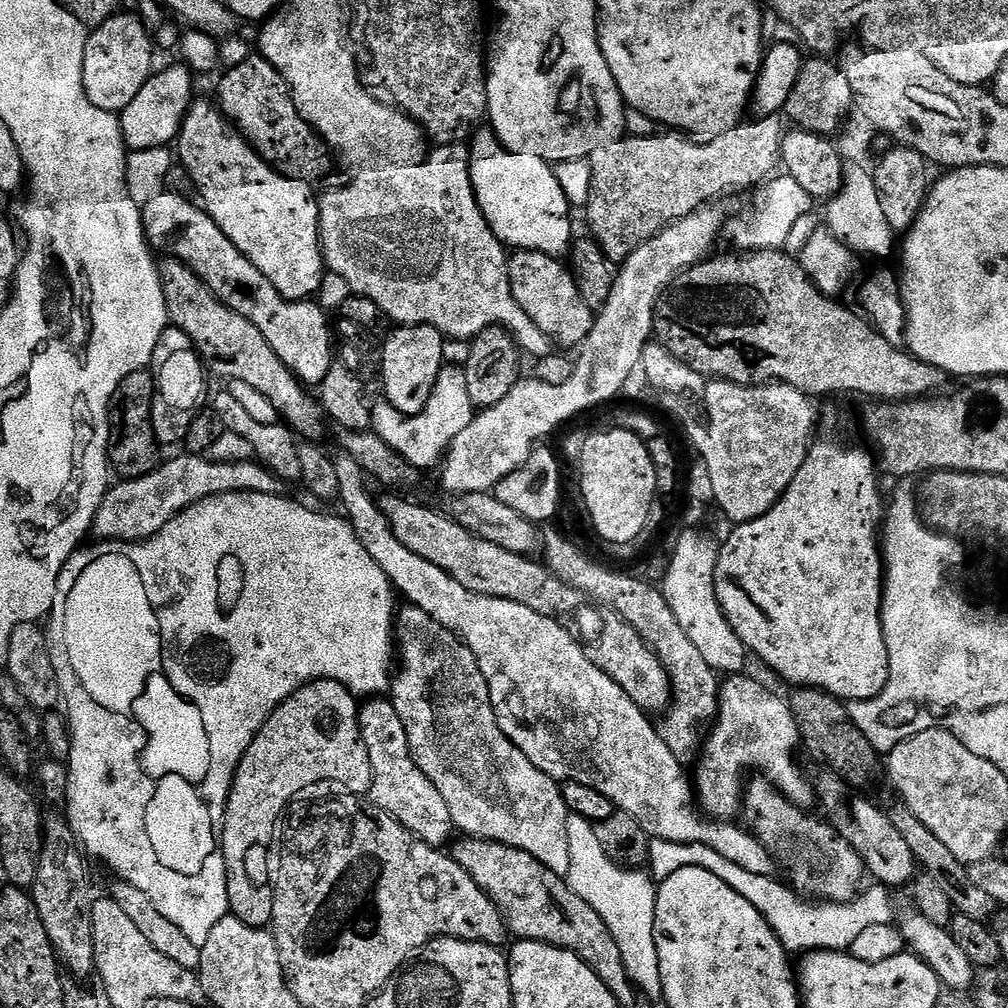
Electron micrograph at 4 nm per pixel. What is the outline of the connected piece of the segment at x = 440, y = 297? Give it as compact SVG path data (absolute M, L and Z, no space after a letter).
M444 144L441 148L436 148L428 157L417 159L411 164L399 166L388 166L383 170L364 170L360 177L353 184L345 186L341 192L332 192L325 200L319 201L320 206L320 250L324 253L324 262L327 271L331 275L342 278L350 286L350 290L357 297L365 296L368 300L373 300L382 311L386 312L390 319L396 324L408 330L416 330L423 326L428 330L435 330L441 337L449 336L452 340L465 340L471 342L476 336L482 335L488 328L502 326L515 341L517 349L521 353L529 352L533 358L541 358L549 355L550 341L547 336L530 322L530 318L518 306L518 302L512 297L512 283L508 281L508 261L509 253L505 245L492 233L486 218L480 213L480 207L476 201L476 195L472 189L472 175L468 169L470 152L467 147L460 144Z

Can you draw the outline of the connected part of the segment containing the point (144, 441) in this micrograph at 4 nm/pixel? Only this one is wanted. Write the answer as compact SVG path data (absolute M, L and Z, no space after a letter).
M145 370L126 377L108 403L108 466L115 475L116 472L120 475L121 481L135 480L153 467L152 459L158 451L156 437L152 434L152 413L156 399L156 382L152 379L151 371Z

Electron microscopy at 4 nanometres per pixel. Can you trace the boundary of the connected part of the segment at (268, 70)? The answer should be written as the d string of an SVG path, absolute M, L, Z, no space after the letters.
M253 54L253 56L246 57L245 60L238 61L221 78L220 85L216 88L216 96L220 111L239 129L244 139L256 149L256 153L266 163L271 164L276 171L281 172L284 176L292 177L293 180L312 182L312 179L327 166L328 156L330 157L328 145L320 137L319 132L306 122L306 118L302 118L302 114L292 100L292 90L284 81L283 74L265 56Z

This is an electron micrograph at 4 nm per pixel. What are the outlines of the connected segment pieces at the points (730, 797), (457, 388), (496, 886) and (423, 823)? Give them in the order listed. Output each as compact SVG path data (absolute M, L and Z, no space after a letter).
M748 674L729 675L721 683L720 706L711 728L712 733L709 736L707 733L698 756L700 765L696 768L696 782L694 778L699 807L711 819L728 822L735 812L737 815L741 811L744 772L759 774L770 781L791 804L800 808L808 810L811 804L817 803L813 781L807 780L803 770L796 765L796 748L798 752L801 747L800 731L787 699L779 700L770 689L751 680Z
M451 366L440 369L438 382L430 394L430 402L426 402L426 410L422 410L422 414L405 418L387 402L373 403L371 410L372 428L384 447L417 470L435 469L443 461L444 453L452 445L454 438L458 438L458 434L462 434L462 430L466 430L466 426L470 426L474 419L470 396L466 394L464 373L459 367Z
M475 838L458 840L450 848L452 859L492 899L504 919L505 929L511 935L513 932L516 940L533 940L573 952L578 959L586 962L586 966L590 966L590 970L594 970L594 974L598 974L606 990L610 990L621 1005L633 1003L634 985L628 979L626 966L622 966L622 954L618 954L612 935L596 917L596 911L582 902L582 898L578 898L578 894L574 894L561 877L553 875L530 854L519 852L516 848Z
M372 698L365 704L368 705L359 709L358 719L360 741L366 746L372 771L372 787L368 790L371 807L390 817L421 843L435 850L443 849L443 844L447 845L453 839L454 825L450 810L442 794L438 794L430 778L426 778L426 774L422 774L414 762L410 742L406 738L406 728L398 718L398 710L388 698Z

